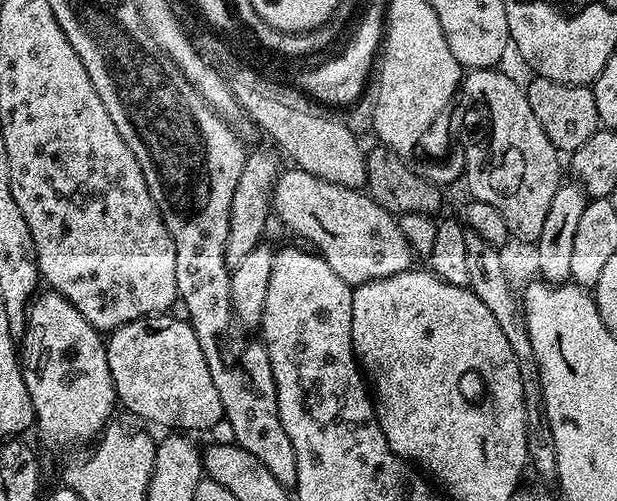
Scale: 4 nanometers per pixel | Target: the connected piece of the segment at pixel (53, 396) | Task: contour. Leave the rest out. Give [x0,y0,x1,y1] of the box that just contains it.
[22,292,118,446]

